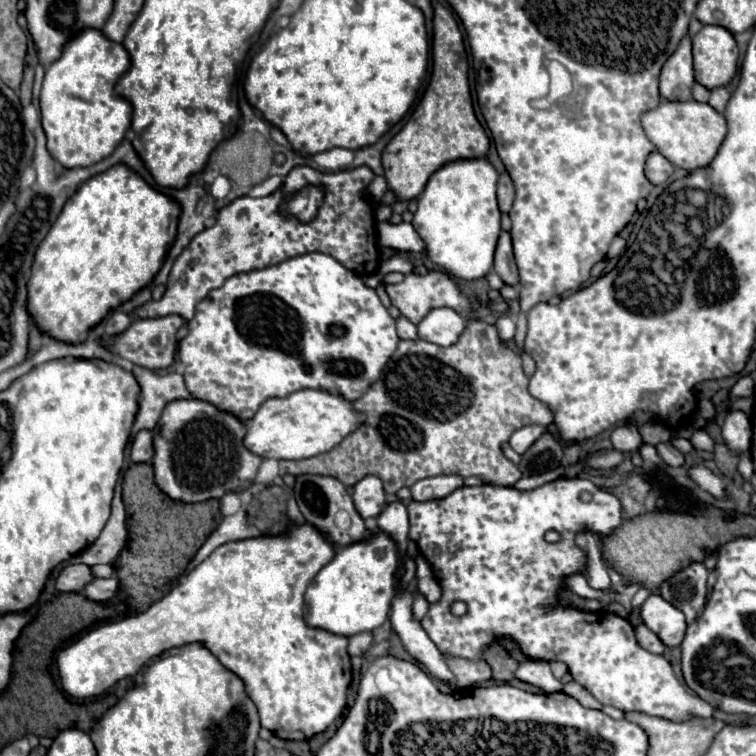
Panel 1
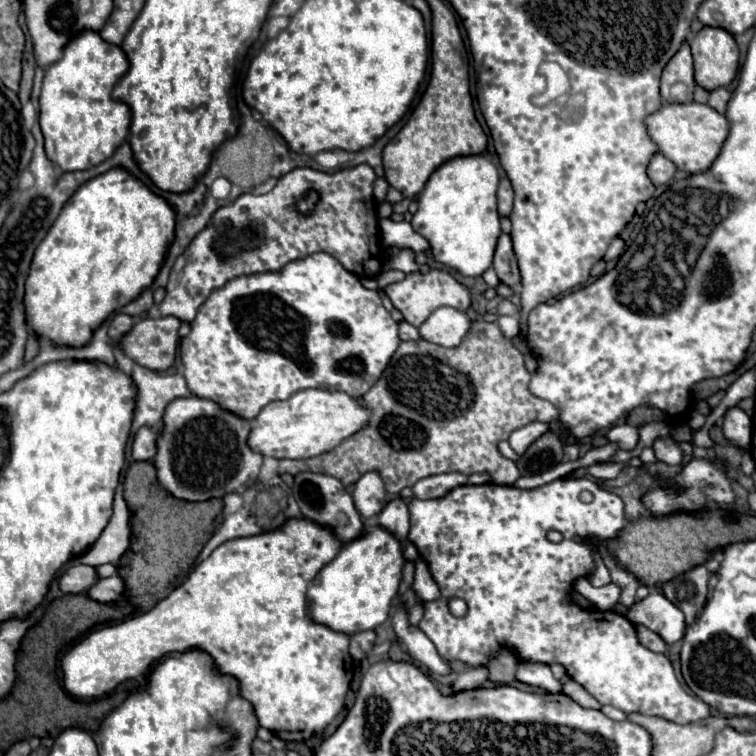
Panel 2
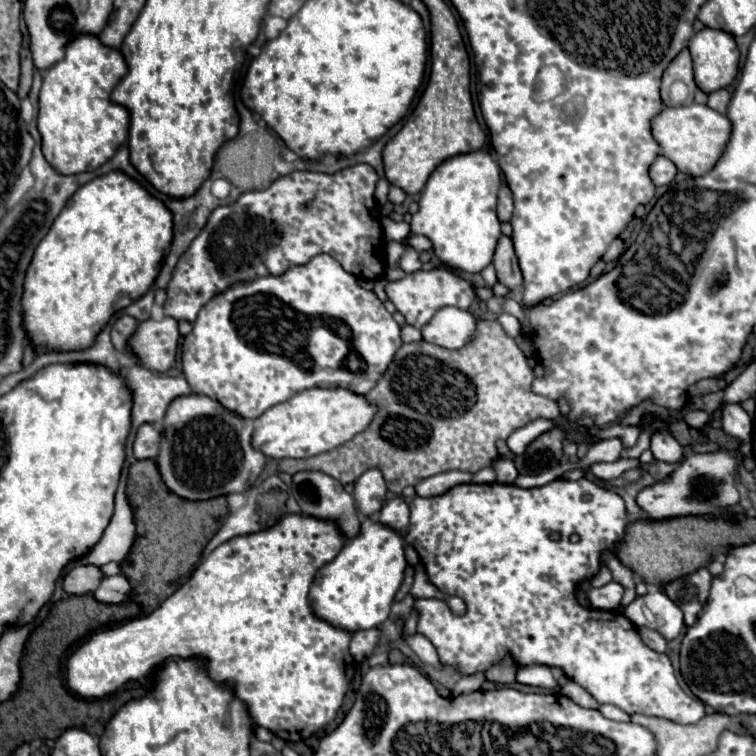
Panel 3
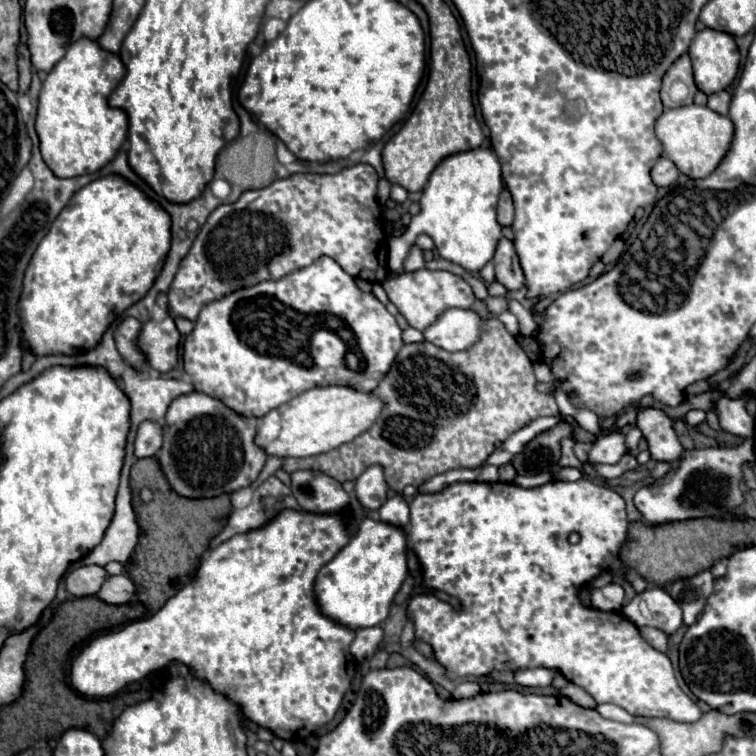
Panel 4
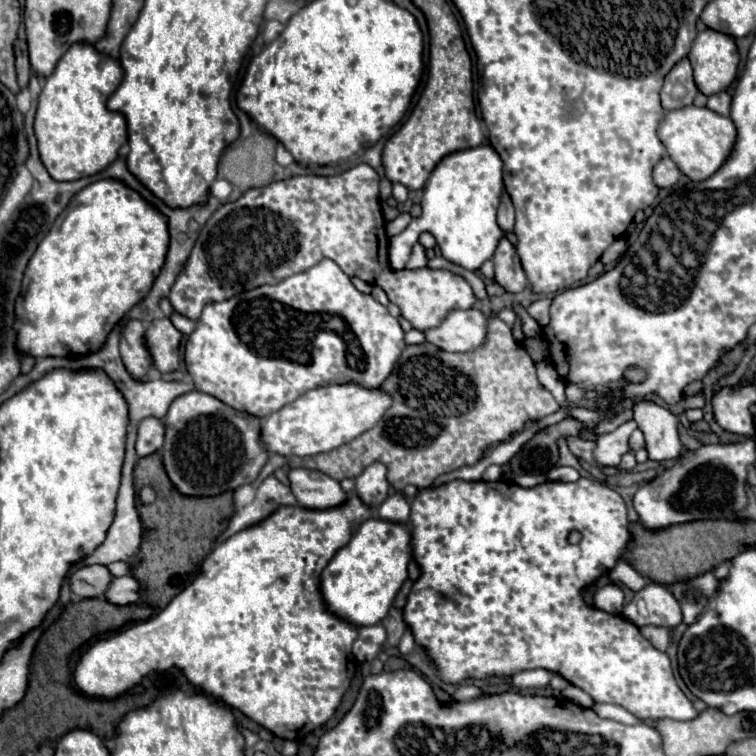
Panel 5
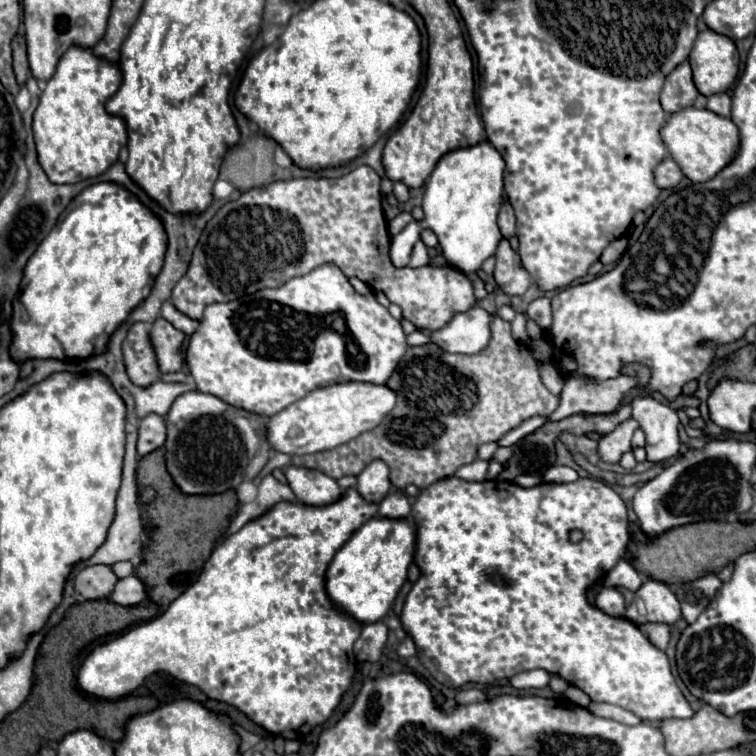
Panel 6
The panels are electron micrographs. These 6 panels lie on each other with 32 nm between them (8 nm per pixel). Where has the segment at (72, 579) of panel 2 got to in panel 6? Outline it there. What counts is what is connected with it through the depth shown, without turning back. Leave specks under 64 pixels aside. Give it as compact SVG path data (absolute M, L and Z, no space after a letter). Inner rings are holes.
M88 566L76 576L76 592L88 600L110 598L118 578L110 566Z

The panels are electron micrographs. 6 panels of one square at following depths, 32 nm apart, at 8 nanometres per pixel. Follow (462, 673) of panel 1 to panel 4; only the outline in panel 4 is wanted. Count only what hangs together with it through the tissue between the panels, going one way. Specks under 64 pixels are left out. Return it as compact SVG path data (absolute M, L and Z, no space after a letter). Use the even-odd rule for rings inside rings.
M460 682L452 694L452 698L460 700L460 698L472 698L480 692L480 686L476 682Z

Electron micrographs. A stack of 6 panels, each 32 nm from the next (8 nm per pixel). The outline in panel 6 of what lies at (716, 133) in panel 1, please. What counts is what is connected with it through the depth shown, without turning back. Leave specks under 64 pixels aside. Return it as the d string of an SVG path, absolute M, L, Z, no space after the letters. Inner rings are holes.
M694 106L668 116L666 126L660 134L672 158L676 160L676 164L680 164L684 176L688 176L696 184L708 182L720 170L724 170L736 158L740 146L740 132L730 118L722 118L710 110L698 110Z

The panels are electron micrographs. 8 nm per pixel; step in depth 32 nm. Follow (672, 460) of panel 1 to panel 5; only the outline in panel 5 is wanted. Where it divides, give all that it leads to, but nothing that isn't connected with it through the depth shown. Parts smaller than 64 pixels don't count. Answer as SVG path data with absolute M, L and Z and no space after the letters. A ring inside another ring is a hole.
M636 400L632 410L634 420L646 438L648 458L654 462L678 458L682 452L682 444L676 430L678 416L652 400Z

